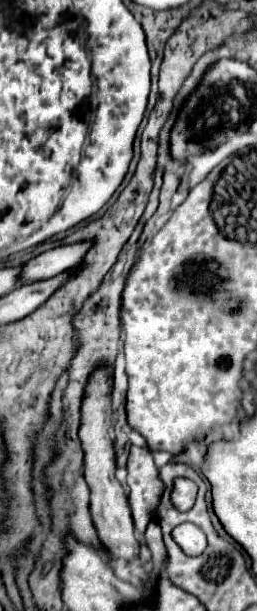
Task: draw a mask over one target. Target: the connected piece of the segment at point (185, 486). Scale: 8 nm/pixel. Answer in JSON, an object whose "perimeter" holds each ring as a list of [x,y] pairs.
{"perimeter":[[[177,479],[175,481],[175,489],[171,493],[173,497],[173,505],[179,511],[189,511],[191,505],[195,503],[195,495],[197,495],[197,485],[189,479]]]}

